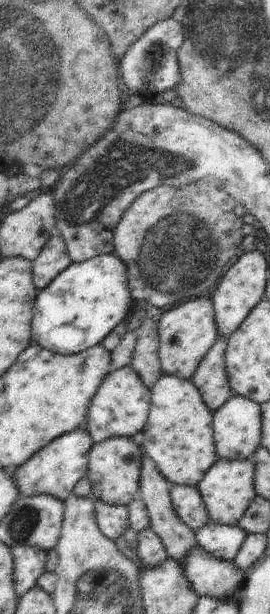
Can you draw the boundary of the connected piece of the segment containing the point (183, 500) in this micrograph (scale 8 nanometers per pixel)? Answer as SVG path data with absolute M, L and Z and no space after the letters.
M173 484L170 495L175 513L193 531L199 531L210 521L207 508L197 486Z

